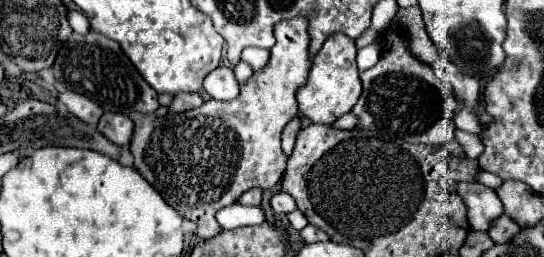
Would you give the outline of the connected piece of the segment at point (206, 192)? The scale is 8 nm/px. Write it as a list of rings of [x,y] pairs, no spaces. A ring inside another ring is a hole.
[[[295,17],[275,25],[275,47],[267,67],[241,85],[241,95],[233,101],[209,99],[193,111],[165,117],[131,113],[135,135],[131,153],[137,171],[157,187],[159,195],[183,217],[197,225],[201,239],[211,239],[223,231],[215,213],[239,201],[251,187],[271,189],[283,175],[287,155],[281,149],[285,125],[299,115],[295,93],[305,85],[309,63],[307,19]]]

